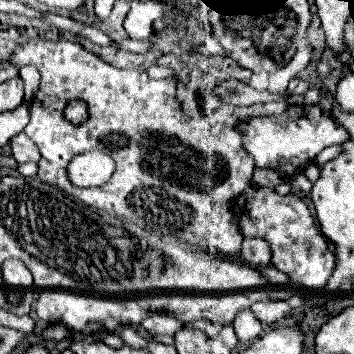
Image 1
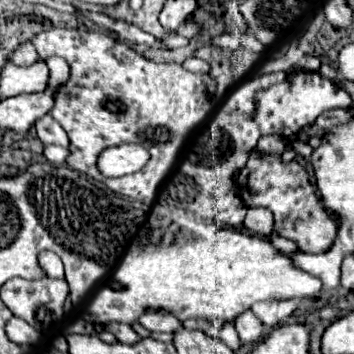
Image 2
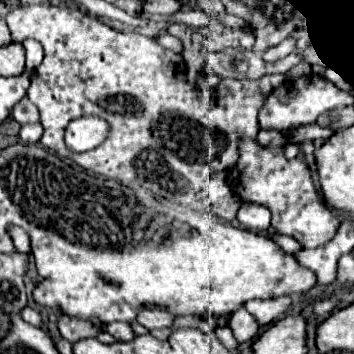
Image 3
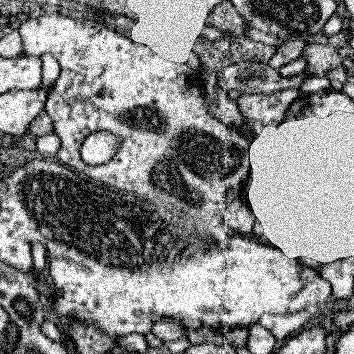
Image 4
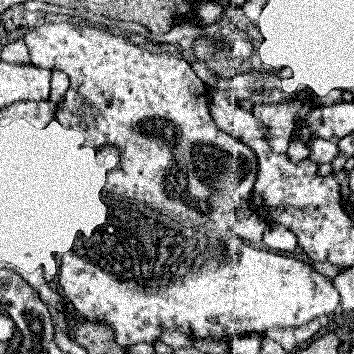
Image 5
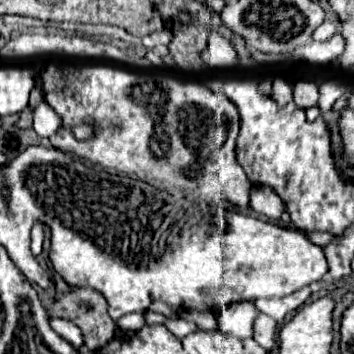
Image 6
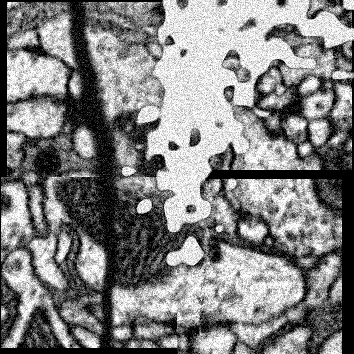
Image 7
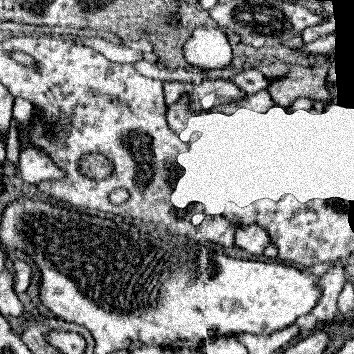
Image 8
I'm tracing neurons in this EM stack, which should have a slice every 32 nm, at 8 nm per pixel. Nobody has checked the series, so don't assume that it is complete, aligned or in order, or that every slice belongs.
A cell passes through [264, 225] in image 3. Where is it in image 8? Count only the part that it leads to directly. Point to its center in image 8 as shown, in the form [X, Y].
[252, 239]

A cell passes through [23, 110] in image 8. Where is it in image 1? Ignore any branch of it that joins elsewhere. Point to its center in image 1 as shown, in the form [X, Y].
[31, 77]

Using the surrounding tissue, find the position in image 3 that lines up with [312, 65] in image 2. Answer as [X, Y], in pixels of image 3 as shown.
[315, 67]

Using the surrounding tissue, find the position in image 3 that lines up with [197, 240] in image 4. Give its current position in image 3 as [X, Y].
[181, 227]

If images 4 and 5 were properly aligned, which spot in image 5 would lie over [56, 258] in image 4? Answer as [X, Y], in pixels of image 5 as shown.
[65, 267]

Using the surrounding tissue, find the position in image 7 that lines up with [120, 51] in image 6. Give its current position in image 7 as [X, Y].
[119, 40]

